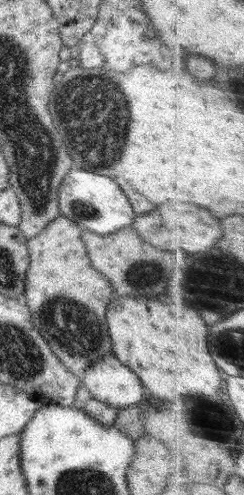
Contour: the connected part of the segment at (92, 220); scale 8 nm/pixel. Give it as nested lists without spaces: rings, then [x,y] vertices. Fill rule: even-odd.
[[[72,168],[66,174],[58,193],[59,209],[62,215],[89,232],[106,235],[113,234],[134,222],[134,210],[128,206],[128,198],[110,177],[95,172]]]

